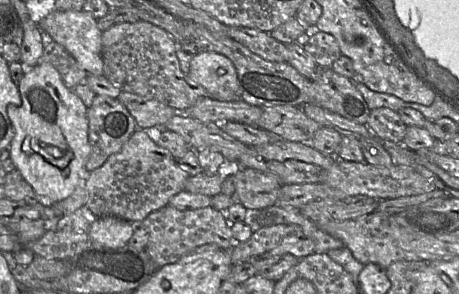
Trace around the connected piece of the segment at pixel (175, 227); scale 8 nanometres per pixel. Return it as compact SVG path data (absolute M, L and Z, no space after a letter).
M166 205L150 213L139 225L145 227L149 233L145 251L155 264L155 270L177 262L203 245L215 244L222 249L231 249L236 244L225 212L212 206L195 210L178 210Z

